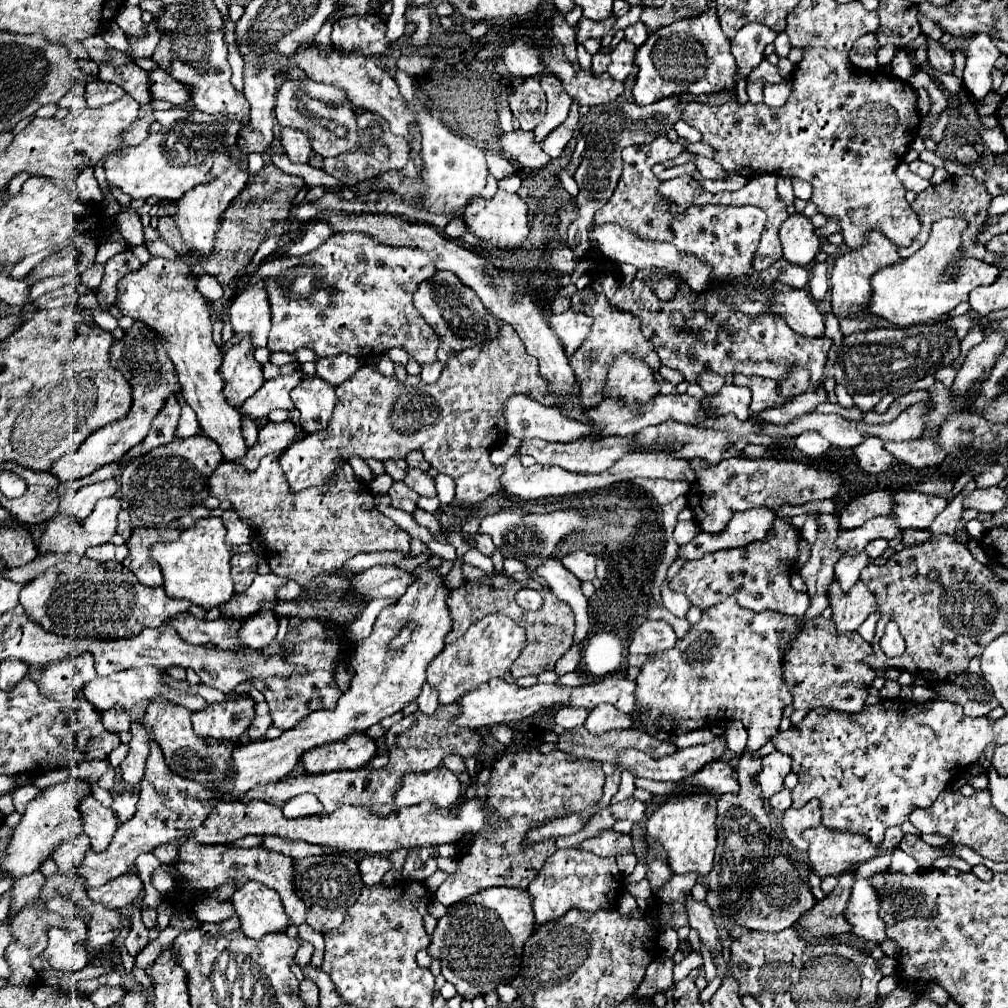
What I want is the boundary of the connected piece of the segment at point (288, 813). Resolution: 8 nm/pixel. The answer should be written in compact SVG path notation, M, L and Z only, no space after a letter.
M303 793L303 795L297 795L289 801L285 801L285 805L281 809L283 809L285 817L305 817L305 815L323 813L321 801L311 793Z

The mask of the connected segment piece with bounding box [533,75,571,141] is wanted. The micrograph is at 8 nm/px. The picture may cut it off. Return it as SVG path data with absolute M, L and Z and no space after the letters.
M541 75L541 87L547 95L549 107L543 123L533 129L535 141L543 141L557 125L561 125L567 119L569 105L571 105L569 95L565 95L565 89L561 87L561 81L557 81L555 75Z

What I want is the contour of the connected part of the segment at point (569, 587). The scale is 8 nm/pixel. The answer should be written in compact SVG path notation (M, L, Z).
M545 557L537 567L535 567L535 573L539 577L543 577L551 591L565 603L569 603L569 607L573 609L575 613L575 623L577 623L577 629L575 629L575 643L581 645L589 631L591 631L589 604L588 599L585 599L585 595L581 593L581 583L579 579L567 571L561 561L557 557Z

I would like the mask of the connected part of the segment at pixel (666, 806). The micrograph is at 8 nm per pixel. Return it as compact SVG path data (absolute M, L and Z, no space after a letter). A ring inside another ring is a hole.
M687 795L687 797L671 797L663 803L647 821L647 843L661 845L669 859L669 869L679 875L697 873L701 877L709 875L713 869L715 855L715 817L717 803L713 795Z

